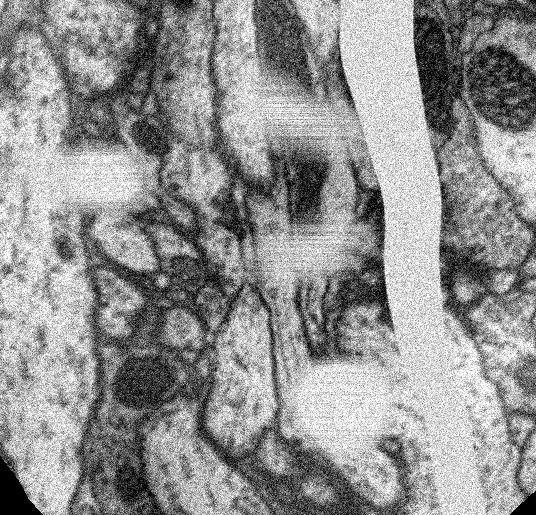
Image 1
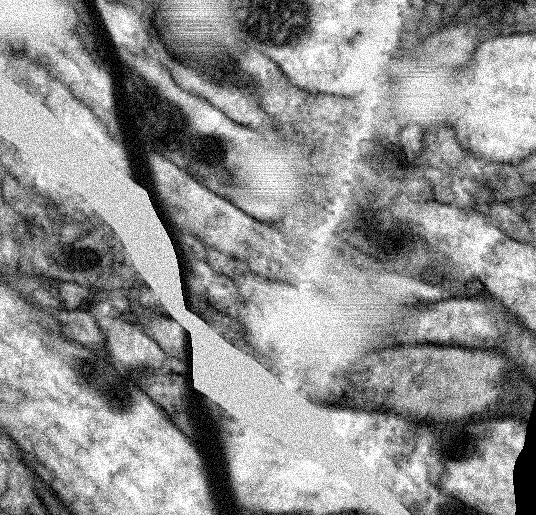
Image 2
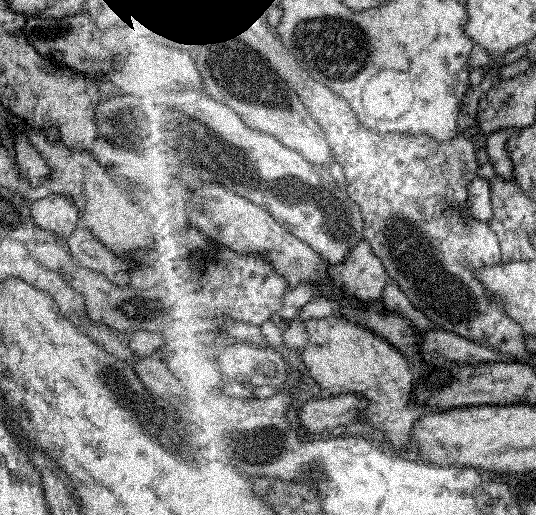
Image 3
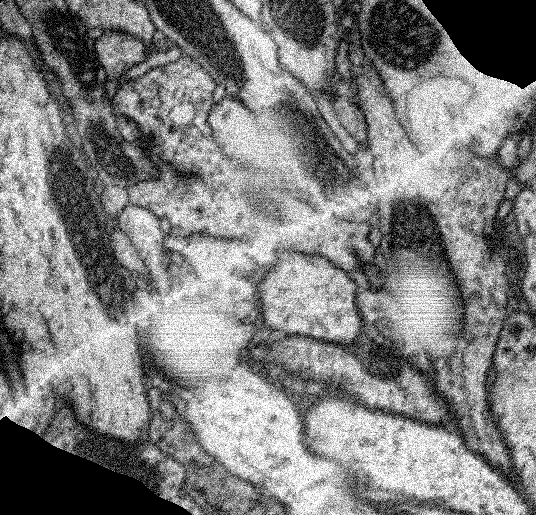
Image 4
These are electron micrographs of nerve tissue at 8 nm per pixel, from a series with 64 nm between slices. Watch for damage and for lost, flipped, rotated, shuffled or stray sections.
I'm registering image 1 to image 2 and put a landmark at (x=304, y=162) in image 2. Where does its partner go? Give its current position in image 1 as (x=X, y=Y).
(x=360, y=234)

